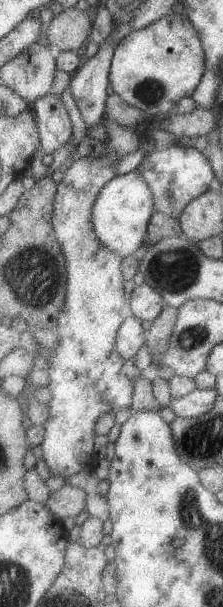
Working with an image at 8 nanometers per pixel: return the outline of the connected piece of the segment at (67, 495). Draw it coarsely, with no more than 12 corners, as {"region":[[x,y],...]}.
{"region":[[67,485],[47,506],[69,522],[89,508],[89,493]]}

